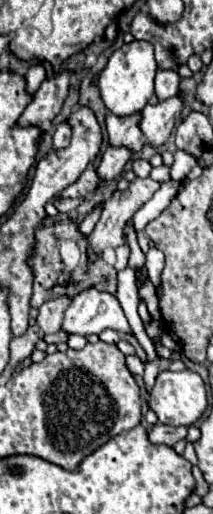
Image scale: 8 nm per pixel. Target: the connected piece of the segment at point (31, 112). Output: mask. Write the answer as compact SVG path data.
M68 72L54 76L52 80L44 80L42 86L34 92L32 102L24 108L22 116L18 118L16 126L46 126L56 118L62 108L62 102L68 94Z

